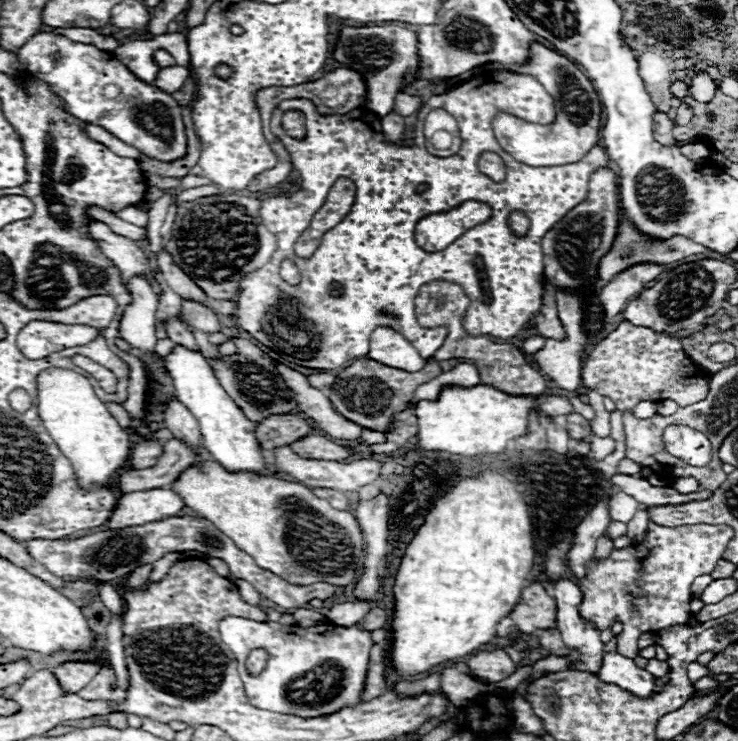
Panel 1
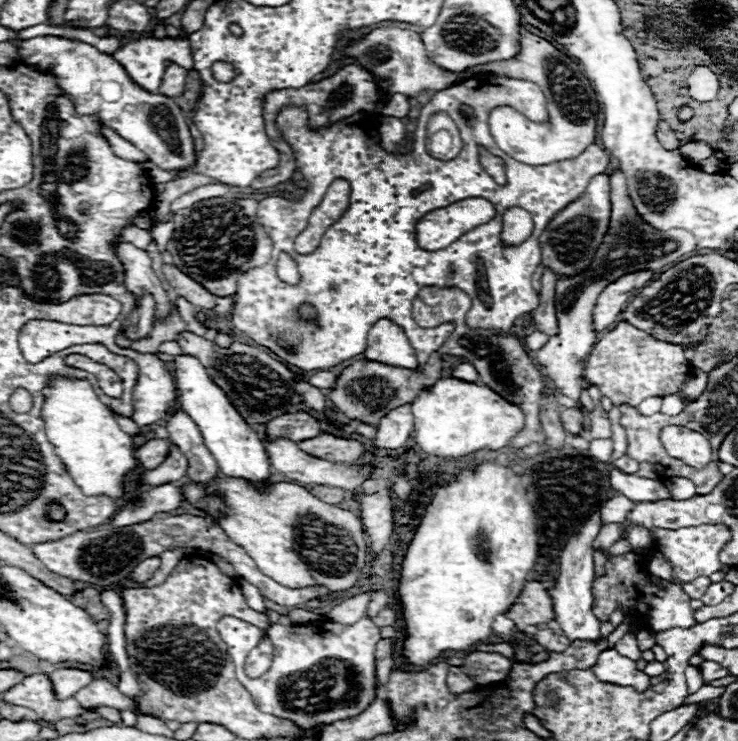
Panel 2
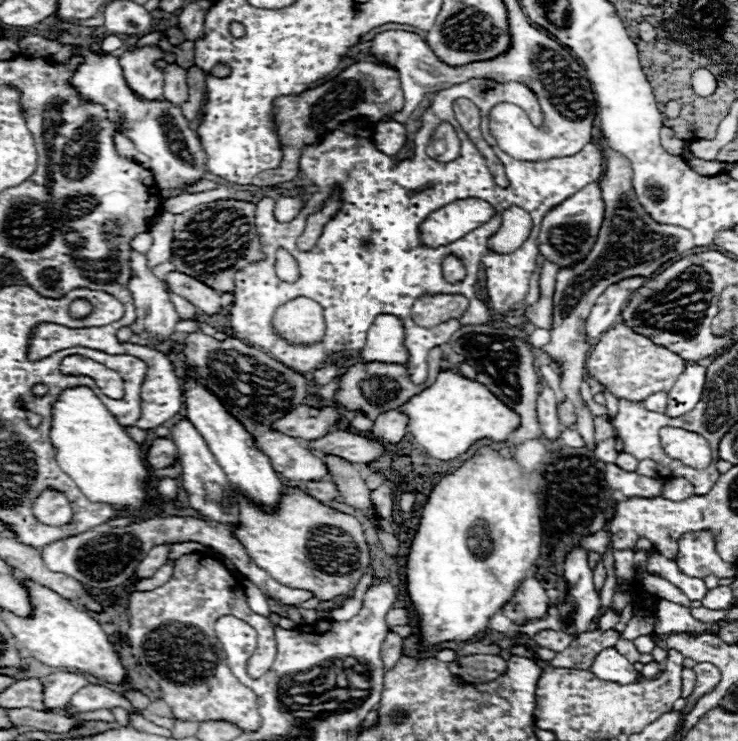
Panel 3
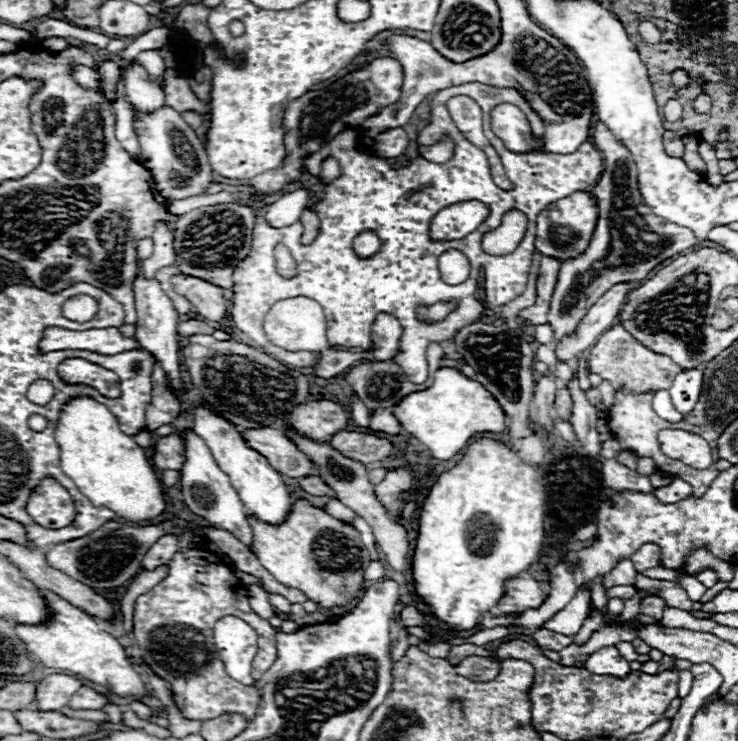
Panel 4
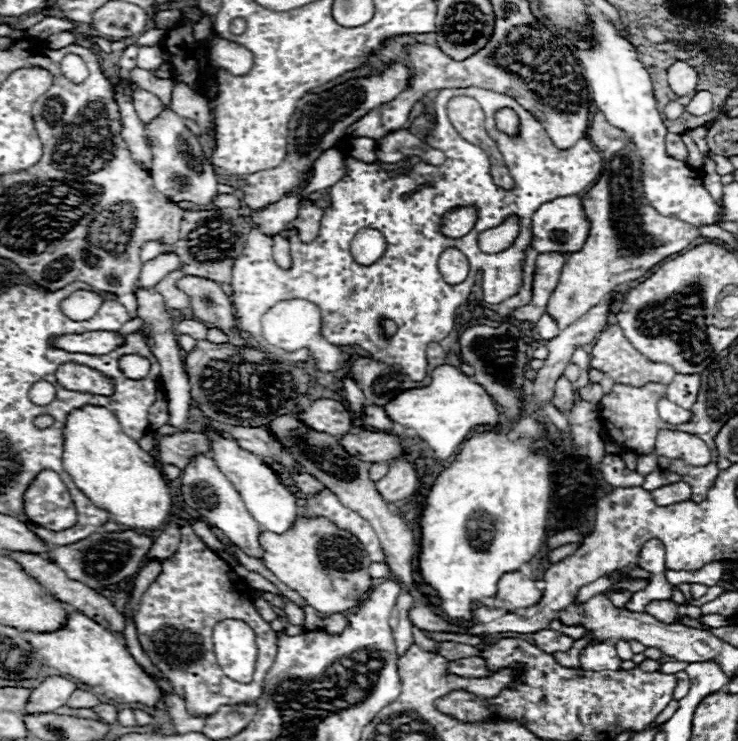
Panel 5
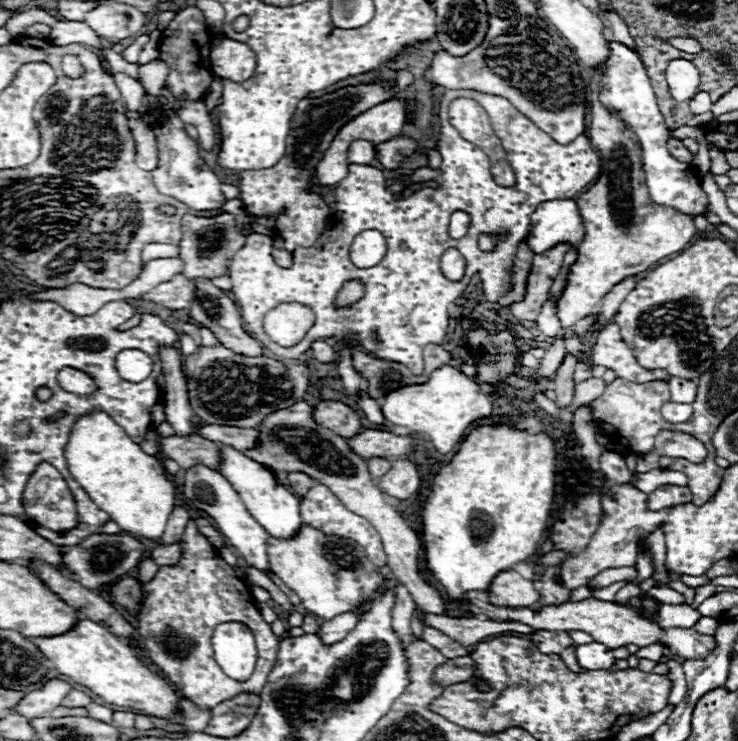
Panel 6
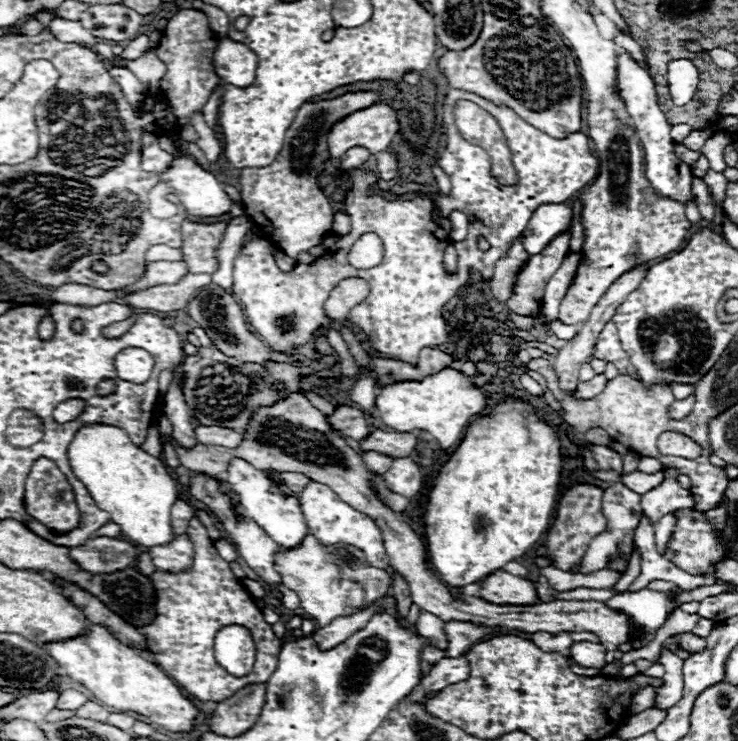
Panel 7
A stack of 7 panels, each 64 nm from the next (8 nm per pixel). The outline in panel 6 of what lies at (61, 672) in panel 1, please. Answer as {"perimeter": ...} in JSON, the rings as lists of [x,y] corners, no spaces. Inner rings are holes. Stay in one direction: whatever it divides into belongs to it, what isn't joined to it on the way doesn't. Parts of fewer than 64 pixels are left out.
{"perimeter":[[[52,678],[42,688],[26,694],[24,700],[12,712],[22,714],[28,720],[48,716],[48,712],[52,712],[54,708],[58,708],[62,704],[62,700],[68,696],[70,690],[72,690],[72,684],[68,684],[60,678]]]}

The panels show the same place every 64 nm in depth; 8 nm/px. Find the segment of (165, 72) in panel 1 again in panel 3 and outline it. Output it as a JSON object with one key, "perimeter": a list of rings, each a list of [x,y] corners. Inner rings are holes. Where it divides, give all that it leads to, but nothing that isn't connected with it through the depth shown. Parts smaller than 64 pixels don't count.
{"perimeter":[[[168,64],[164,68],[164,92],[162,92],[164,100],[172,102],[172,104],[180,104],[188,98],[188,86],[186,86],[186,70],[176,66],[176,64]]]}

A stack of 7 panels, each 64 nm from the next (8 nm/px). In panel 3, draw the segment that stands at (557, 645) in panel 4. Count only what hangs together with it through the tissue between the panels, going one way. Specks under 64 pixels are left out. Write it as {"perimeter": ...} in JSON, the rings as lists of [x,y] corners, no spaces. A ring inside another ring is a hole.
{"perimeter":[[[540,630],[538,634],[534,634],[534,640],[542,648],[548,648],[548,650],[554,650],[554,652],[562,652],[572,642],[572,636],[568,636],[562,630]]]}

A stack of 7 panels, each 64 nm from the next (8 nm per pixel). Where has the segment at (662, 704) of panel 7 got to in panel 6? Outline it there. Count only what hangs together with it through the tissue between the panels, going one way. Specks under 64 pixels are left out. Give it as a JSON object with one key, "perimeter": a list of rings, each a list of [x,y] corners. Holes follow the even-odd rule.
{"perimeter":[[[670,660],[668,666],[670,666],[668,678],[672,680],[672,692],[670,692],[670,696],[668,696],[668,704],[678,704],[678,702],[686,696],[686,692],[688,692],[686,676],[684,676],[684,672],[682,672],[682,664],[680,664],[680,662]]]}

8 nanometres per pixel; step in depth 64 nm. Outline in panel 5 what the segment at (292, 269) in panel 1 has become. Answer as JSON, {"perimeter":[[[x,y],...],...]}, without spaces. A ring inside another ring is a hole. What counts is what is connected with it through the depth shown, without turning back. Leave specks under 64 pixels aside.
{"perimeter":[[[276,236],[276,240],[274,240],[274,260],[284,270],[292,268],[292,258],[290,258],[288,242],[284,238],[280,238],[280,236]]]}

